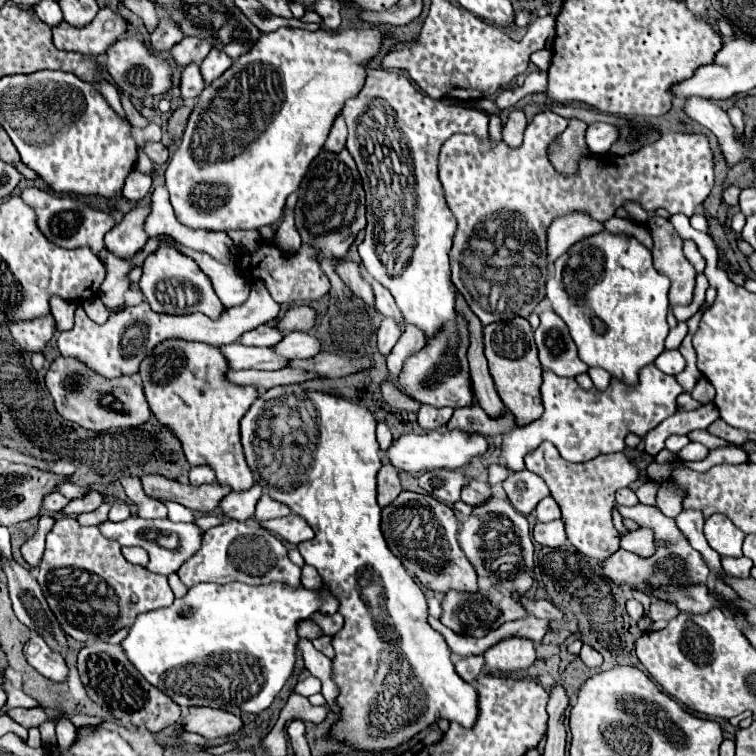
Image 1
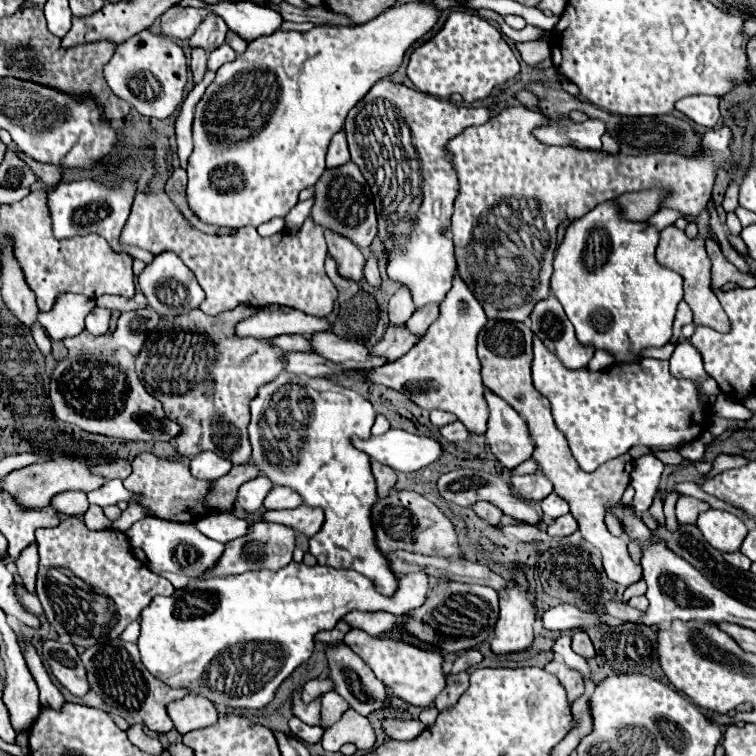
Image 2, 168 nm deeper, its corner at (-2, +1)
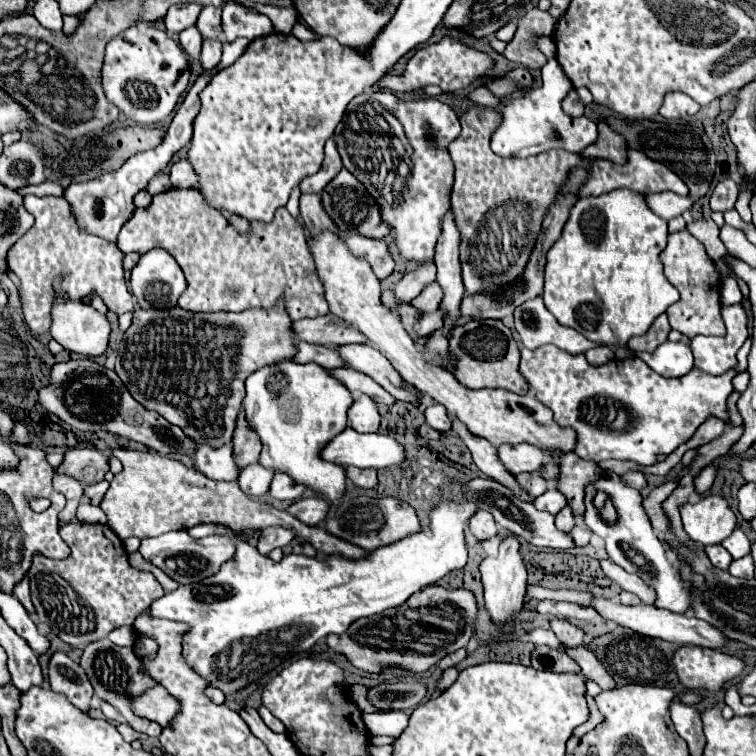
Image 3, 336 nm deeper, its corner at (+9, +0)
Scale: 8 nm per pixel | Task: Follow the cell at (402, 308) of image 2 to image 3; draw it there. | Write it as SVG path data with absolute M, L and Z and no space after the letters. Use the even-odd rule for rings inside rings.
M425 264L407 272L393 288L393 294L401 302L411 302L427 284L435 282L435 264Z

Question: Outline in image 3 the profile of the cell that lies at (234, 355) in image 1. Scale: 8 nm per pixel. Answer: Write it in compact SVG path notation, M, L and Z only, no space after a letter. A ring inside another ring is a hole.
M333 368L329 370L331 376L335 376L351 394L367 394L373 402L381 402L381 404L393 404L395 398L383 388L379 386L375 380L371 380L369 376L357 372L357 370L351 370L351 368Z

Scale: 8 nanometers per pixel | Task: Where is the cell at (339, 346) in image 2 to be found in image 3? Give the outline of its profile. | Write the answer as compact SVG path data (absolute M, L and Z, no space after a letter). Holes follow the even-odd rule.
M345 344L345 346L337 346L335 350L339 352L339 356L345 360L345 364L349 368L367 374L383 388L389 388L389 392L395 398L417 406L417 400L413 400L413 396L409 396L409 392L401 390L399 372L391 366L391 362L377 348L373 348L371 344Z

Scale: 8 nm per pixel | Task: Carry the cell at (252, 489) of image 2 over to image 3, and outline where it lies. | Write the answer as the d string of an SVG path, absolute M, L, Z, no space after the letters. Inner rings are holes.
M251 464L249 468L243 468L239 472L237 484L239 484L241 492L245 492L247 496L259 498L259 496L267 494L271 478L273 478L273 470L267 470L261 464Z

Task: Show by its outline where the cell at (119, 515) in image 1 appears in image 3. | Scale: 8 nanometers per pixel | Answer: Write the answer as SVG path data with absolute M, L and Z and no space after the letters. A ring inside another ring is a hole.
M81 502L77 510L77 520L91 522L91 524L107 524L107 516L99 506L93 506L89 502Z

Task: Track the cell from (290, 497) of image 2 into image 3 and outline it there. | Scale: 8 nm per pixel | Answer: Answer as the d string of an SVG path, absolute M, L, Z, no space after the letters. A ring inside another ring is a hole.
M277 472L271 480L269 494L277 500L297 500L303 494L303 490L305 490L305 486L293 484L293 480L289 480L289 476Z

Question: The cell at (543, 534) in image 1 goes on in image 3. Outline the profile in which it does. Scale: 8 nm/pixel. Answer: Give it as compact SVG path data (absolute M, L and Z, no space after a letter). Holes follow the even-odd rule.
M563 508L559 514L555 514L555 526L561 532L569 532L575 526L575 516L569 512L569 508Z

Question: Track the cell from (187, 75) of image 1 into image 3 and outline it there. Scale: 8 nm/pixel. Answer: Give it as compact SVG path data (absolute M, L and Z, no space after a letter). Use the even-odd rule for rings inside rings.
M193 26L193 28L183 30L183 32L179 34L179 42L181 42L183 50L185 50L185 52L187 52L191 58L199 58L203 40L201 40L201 34L197 32L197 28L195 28L195 26Z

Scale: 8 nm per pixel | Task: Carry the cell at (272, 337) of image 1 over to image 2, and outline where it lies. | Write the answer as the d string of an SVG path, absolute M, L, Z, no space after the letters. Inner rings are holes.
M280 335L270 339L272 345L276 345L278 349L282 349L284 353L290 351L304 351L304 353L312 353L312 345L310 345L310 337L304 335Z

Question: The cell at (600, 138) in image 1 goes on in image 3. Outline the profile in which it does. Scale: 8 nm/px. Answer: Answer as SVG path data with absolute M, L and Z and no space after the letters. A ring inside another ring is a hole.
M549 60L543 68L543 86L529 90L525 96L511 98L501 114L503 122L499 124L497 132L493 134L491 148L501 156L535 156L547 152L551 148L561 148L567 152L583 152L597 140L597 124L589 118L571 118L561 110L564 97L572 89L569 78L563 74L557 60Z

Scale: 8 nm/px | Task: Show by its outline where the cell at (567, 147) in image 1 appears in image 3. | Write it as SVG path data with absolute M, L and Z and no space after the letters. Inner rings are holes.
M571 90L571 92L567 94L567 98L563 100L563 112L569 114L569 116L583 116L583 110L585 110L585 106L581 104L577 92Z

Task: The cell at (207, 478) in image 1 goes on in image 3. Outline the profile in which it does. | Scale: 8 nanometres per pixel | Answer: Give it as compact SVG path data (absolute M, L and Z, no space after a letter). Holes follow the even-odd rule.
M197 446L193 454L193 466L197 472L205 474L211 480L235 480L239 470L233 462L231 452L233 452L231 446L221 446L221 448Z

